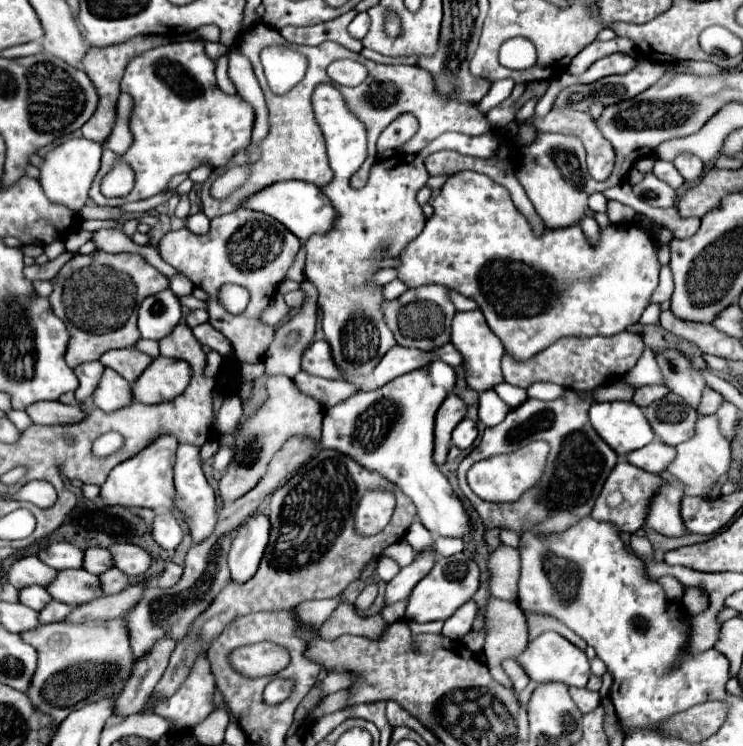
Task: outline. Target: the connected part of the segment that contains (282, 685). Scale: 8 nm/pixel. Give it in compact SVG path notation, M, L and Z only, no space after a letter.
M273 679L267 687L265 687L265 701L269 705L275 705L279 701L283 701L285 697L289 697L293 689L293 683L287 681L287 679Z

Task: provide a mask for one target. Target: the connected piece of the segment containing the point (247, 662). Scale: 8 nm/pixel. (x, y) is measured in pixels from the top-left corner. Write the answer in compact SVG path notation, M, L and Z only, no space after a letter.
M255 643L239 647L229 655L231 665L243 675L273 675L287 667L289 653L287 649L275 643Z

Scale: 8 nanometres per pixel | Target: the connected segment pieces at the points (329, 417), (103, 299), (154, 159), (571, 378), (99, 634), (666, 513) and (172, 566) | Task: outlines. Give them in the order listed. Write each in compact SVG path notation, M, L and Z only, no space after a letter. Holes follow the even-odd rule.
M433 361L431 365L405 373L403 377L397 377L395 381L389 381L387 385L373 389L373 391L359 391L351 395L349 399L329 407L325 411L323 419L323 437L321 445L325 449L337 449L349 457L353 457L363 467L381 473L391 483L395 483L405 495L411 497L411 501L417 507L419 521L437 537L465 537L473 531L471 517L467 509L463 507L461 499L453 493L451 483L447 477L437 469L433 463L433 419L435 411L443 403L443 399L453 391L455 387L455 371L451 365L443 361Z
M95 251L91 255L77 253L59 271L59 277L53 279L53 293L49 295L53 313L63 319L71 336L65 354L67 365L73 369L79 363L97 361L109 349L129 347L139 341L137 309L141 301L167 287L169 279L137 255L109 255L105 251Z
M185 41L185 43L167 43L161 47L155 47L135 59L129 61L125 75L121 79L121 91L129 93L133 97L133 111L129 117L129 129L133 133L133 145L123 155L123 161L127 161L135 171L135 187L127 197L119 199L107 199L99 191L101 177L111 169L111 165L117 161L117 155L113 151L103 151L101 157L101 169L95 175L93 187L89 191L89 197L97 205L125 205L129 201L141 201L149 199L153 195L163 193L167 189L171 177L179 173L189 173L191 169L199 167L203 161L207 161L211 167L223 167L233 157L235 151L247 147L251 141L251 129L253 129L253 109L245 107L243 99L239 95L225 95L215 85L215 63L205 55L201 41ZM179 67L189 73L195 81L195 85L179 85Z
M621 331L611 337L601 337L601 335L563 337L527 361L515 361L509 353L505 353L501 359L501 369L507 383L523 387L523 389L527 389L529 385L537 381L547 381L547 383L557 383L573 391L591 391L597 385L619 379L629 369L633 369L639 357L643 355L643 349L645 345L641 337L629 331Z
M111 619L97 625L41 625L39 629L23 633L21 639L31 643L39 655L31 689L27 689L25 695L35 705L35 709L51 717L53 725L59 725L71 711L81 709L89 701L121 693L135 661L123 619Z
M669 481L661 487L657 497L651 503L647 525L665 537L681 537L687 535L683 517L681 517L681 499L683 487L675 481Z
M167 561L163 573L159 575L159 587L165 589L165 587L175 585L175 583L179 581L181 573L183 573L183 567L181 567L181 565L177 565L177 563L173 563L173 561Z

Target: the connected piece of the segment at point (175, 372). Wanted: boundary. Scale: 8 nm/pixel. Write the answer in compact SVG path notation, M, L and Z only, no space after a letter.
M159 355L151 361L145 373L141 373L135 383L131 383L133 399L145 405L171 401L185 391L189 379L191 369L185 361Z

